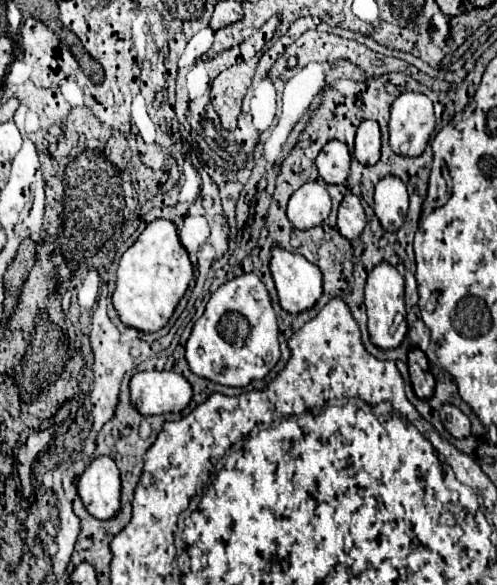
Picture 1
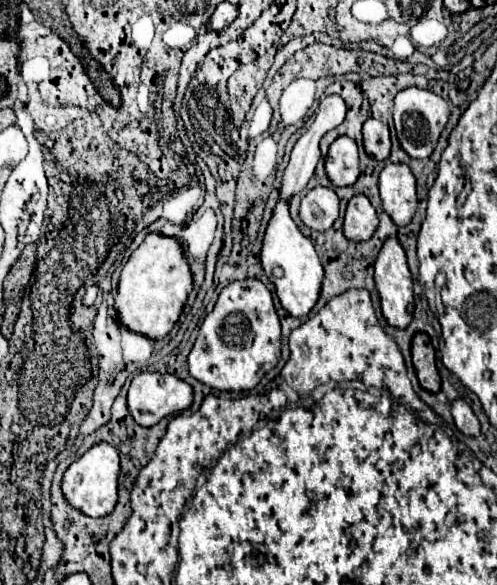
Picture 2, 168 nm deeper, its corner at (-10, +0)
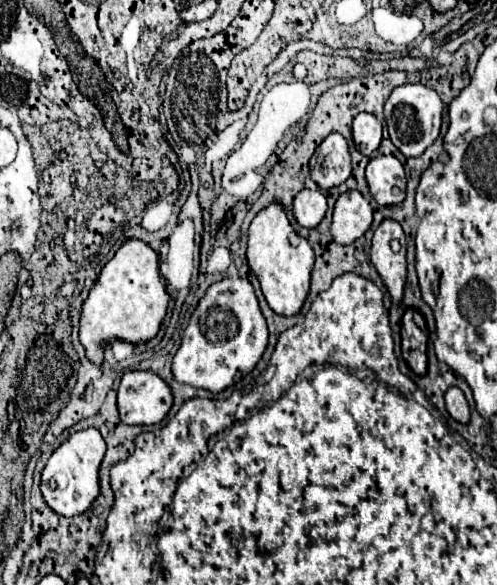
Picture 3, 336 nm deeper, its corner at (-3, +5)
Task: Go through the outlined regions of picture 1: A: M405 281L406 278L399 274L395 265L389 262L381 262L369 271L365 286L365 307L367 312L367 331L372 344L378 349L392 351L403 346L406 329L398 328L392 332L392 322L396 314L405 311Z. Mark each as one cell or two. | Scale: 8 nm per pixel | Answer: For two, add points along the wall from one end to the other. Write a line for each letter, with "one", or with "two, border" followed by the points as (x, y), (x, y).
A: one

